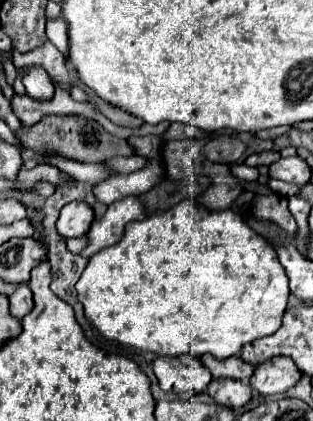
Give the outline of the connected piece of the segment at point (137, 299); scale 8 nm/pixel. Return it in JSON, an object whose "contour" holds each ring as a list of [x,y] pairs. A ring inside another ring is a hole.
{"contour":[[[183,201],[183,203],[171,207],[171,209],[163,211],[163,213],[155,213],[155,215],[143,219],[143,221],[131,221],[127,225],[125,235],[123,235],[123,239],[119,243],[97,251],[89,259],[89,263],[87,263],[83,275],[79,277],[75,289],[77,289],[77,299],[85,307],[87,319],[99,329],[99,333],[103,337],[107,337],[111,341],[119,341],[123,345],[153,351],[157,355],[173,355],[173,357],[183,355],[183,353],[191,353],[191,355],[197,355],[197,357],[201,357],[205,353],[211,353],[213,357],[223,361],[223,359],[227,359],[231,355],[239,355],[243,345],[247,345],[247,343],[251,343],[255,339],[267,337],[267,335],[275,333],[281,327],[281,319],[283,319],[287,299],[289,299],[289,277],[287,277],[283,265],[277,259],[277,251],[259,233],[255,233],[239,213],[235,213],[233,209],[209,211],[207,207],[203,207],[199,203]]]}

